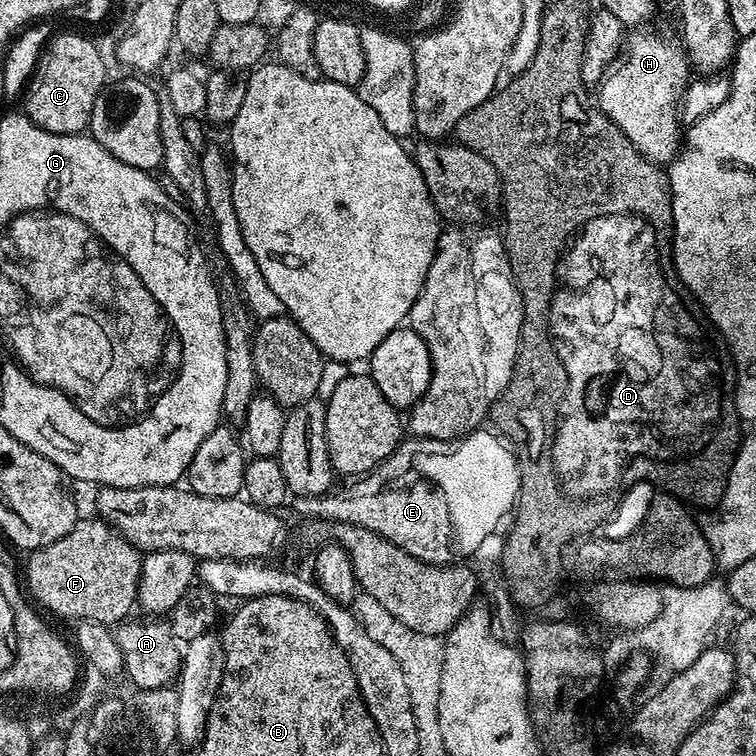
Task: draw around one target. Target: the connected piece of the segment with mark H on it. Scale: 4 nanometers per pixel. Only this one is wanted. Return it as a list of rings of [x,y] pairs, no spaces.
[[[638,30],[627,33],[622,51],[615,57],[617,60],[605,70],[600,80],[598,107],[620,127],[632,147],[647,160],[664,166],[675,160],[682,148],[680,111],[684,90],[690,83],[690,61],[679,39],[671,40],[660,32],[634,31]]]

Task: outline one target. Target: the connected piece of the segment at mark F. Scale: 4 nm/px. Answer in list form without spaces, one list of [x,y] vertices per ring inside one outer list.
[[[77,519],[75,526],[65,536],[58,538],[58,542],[50,542],[50,546],[33,548],[27,553],[28,580],[26,576],[26,588],[31,599],[45,613],[53,612],[56,616],[65,616],[66,619],[72,620],[71,622],[93,620],[99,624],[116,626],[129,619],[137,607],[136,595],[140,585],[142,553],[133,544],[126,542],[126,538],[122,538],[122,534],[115,532],[105,520],[91,519]]]

